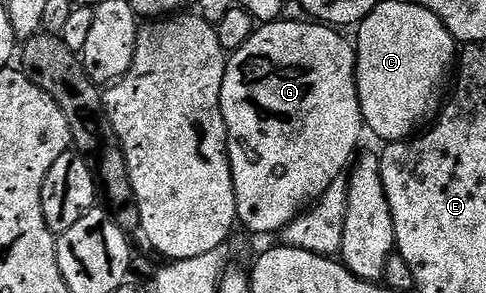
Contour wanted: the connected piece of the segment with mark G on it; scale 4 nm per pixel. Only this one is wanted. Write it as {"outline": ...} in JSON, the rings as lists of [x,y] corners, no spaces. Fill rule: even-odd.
{"outline":[[[318,20],[269,22],[255,29],[247,43],[228,57],[225,80],[221,84],[221,112],[227,129],[227,155],[231,161],[231,175],[235,185],[235,209],[238,221],[242,225],[244,222],[255,234],[278,235],[282,232],[304,211],[314,206],[334,182],[344,177],[343,169],[350,164],[351,157],[353,157],[352,162],[356,157],[355,149],[358,148],[363,134],[365,135],[365,127],[355,83],[355,47],[339,34],[342,33],[338,29]]]}

